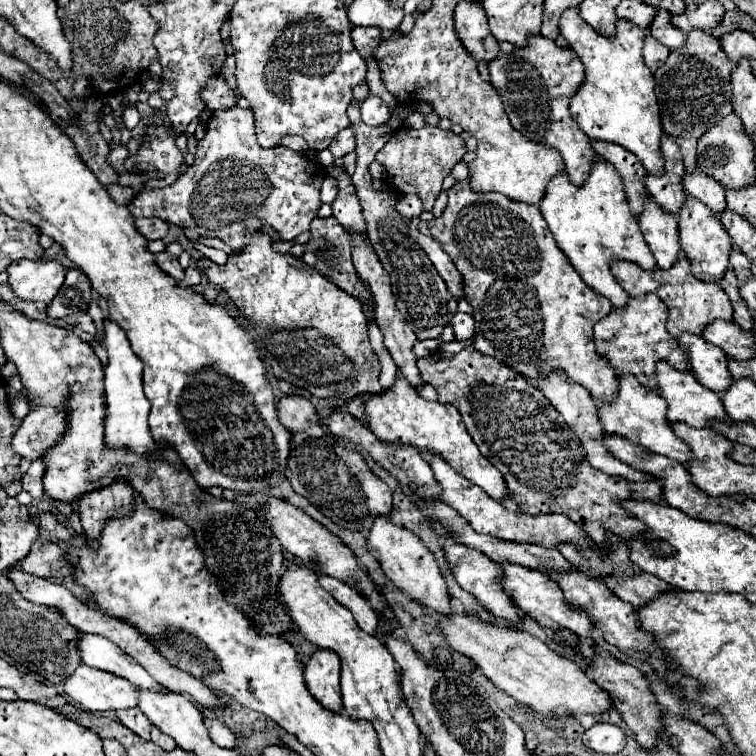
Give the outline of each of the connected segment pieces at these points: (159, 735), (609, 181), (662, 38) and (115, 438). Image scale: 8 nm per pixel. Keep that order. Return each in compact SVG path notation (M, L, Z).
M152 727L152 741L156 743L156 745L160 745L160 747L164 747L164 749L174 749L176 747L176 743L174 743L174 739L170 739L170 735L166 735L166 733L162 733L162 731L158 731L156 727Z
M596 159L592 163L590 177L584 185L576 187L566 173L554 175L546 187L546 195L538 203L558 247L566 253L574 269L580 273L580 277L592 287L596 293L608 297L614 307L624 307L628 293L616 283L616 279L610 273L610 261L612 259L628 259L638 263L642 269L654 269L656 261L638 229L638 221L632 215L624 185L618 175L618 171L602 161Z
M662 9L654 15L654 23L650 23L650 35L660 43L664 43L668 49L678 49L686 43L686 33L678 31L670 23L670 13Z
M104 319L104 339L102 339L106 351L108 351L108 365L104 367L106 377L106 443L110 447L128 447L130 451L142 455L146 451L154 451L156 443L150 435L148 427L148 413L150 413L150 403L144 397L142 391L142 369L144 363L142 359L132 351L126 333L110 319Z

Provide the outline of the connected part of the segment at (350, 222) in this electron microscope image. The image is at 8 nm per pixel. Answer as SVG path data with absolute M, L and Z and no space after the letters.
M336 165L326 167L326 171L332 179L338 181L338 195L332 203L332 215L348 231L366 231L362 209L360 209L358 197L354 195L354 185L350 183L350 175Z

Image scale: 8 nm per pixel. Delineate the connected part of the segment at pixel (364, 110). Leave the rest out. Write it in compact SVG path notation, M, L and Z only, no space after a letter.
M368 95L360 105L360 113L362 113L362 121L366 125L376 127L376 125L384 125L388 121L390 109L378 95Z

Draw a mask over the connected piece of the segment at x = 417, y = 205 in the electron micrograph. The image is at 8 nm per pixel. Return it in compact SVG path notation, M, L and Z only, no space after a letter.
M406 195L400 199L400 205L396 205L396 211L402 215L402 217L408 217L408 219L414 219L414 217L420 217L422 213L422 203L416 195Z

